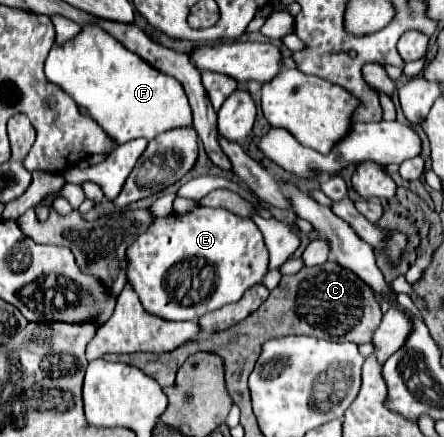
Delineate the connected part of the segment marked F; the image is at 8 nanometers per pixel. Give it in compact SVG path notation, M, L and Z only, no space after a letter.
M83 26L81 34L69 44L53 46L45 60L45 76L71 96L79 108L87 108L89 116L115 144L133 138L153 140L161 132L193 126L183 86L173 76L161 74L141 56L127 50L99 26Z

